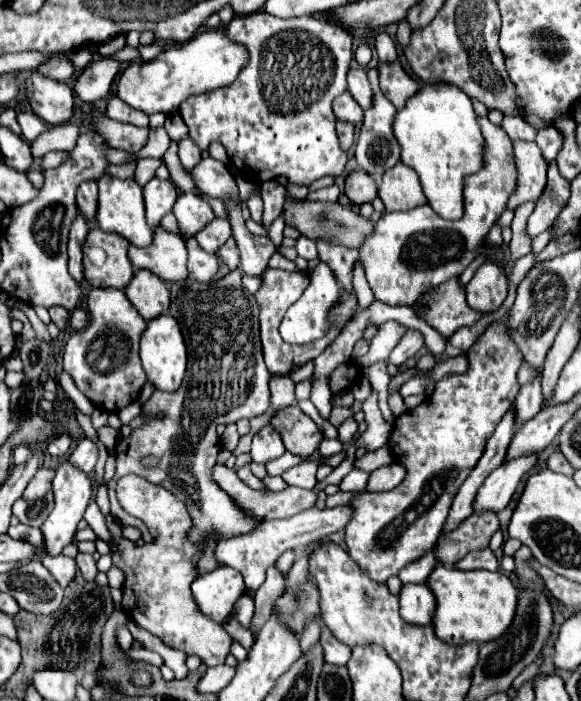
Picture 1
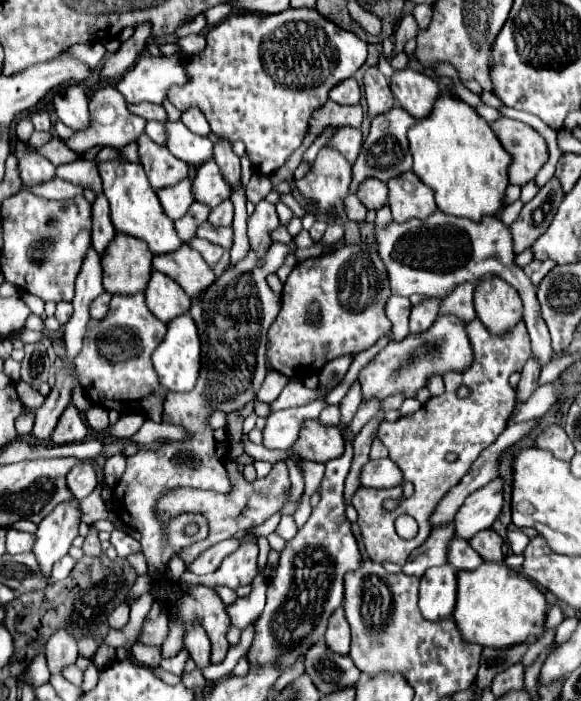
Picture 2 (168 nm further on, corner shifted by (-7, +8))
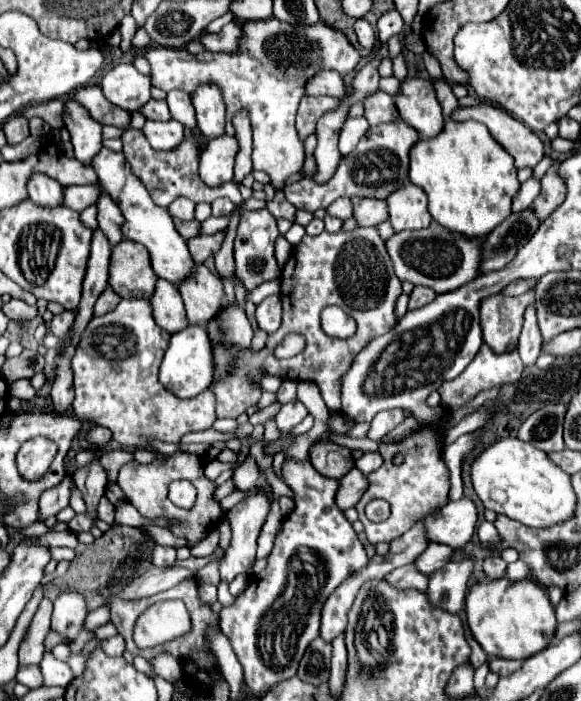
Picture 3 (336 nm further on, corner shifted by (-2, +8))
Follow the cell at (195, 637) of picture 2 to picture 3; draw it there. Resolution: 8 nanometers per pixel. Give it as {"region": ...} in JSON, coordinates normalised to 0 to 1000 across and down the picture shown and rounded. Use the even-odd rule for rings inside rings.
{"region":[[[313,856],[269,859],[238,879],[229,912],[239,924],[265,924],[275,919],[275,904],[308,904],[327,902],[327,879]]]}

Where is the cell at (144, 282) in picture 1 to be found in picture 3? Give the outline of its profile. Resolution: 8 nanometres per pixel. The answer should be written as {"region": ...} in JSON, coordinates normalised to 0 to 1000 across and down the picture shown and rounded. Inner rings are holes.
{"region":[[[275,397],[272,405],[269,405],[269,417],[258,425],[258,431],[262,431],[262,439],[265,439],[269,462],[275,468],[282,468],[286,474],[299,476],[299,474],[317,471],[324,465],[317,431],[310,425],[303,405]]]}

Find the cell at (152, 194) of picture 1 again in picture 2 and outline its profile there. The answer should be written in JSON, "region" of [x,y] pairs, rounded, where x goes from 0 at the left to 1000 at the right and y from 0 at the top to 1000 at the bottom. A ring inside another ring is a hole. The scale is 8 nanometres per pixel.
{"region":[[[315,257],[315,260],[305,260],[301,265],[291,265],[291,268],[281,268],[281,271],[267,271],[270,274],[270,282],[281,294],[281,302],[294,311],[294,314],[305,314],[312,311],[322,297],[332,291],[332,277],[329,277],[329,257]]]}

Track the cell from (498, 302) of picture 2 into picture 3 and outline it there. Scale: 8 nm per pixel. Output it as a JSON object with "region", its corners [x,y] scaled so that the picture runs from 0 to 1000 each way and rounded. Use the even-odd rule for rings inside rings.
{"region":[[[919,411],[888,425],[854,419],[830,431],[826,462],[830,462],[833,488],[854,505],[871,505],[871,499],[888,499],[892,479],[898,471],[902,442],[916,431],[919,431]]]}

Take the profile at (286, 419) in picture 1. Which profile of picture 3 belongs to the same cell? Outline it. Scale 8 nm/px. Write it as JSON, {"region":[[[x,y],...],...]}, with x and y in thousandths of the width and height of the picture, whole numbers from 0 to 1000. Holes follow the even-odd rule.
{"region":[[[544,631],[534,639],[534,659],[537,665],[561,682],[585,685],[592,676],[613,665],[606,645],[599,639],[589,639],[571,631]]]}

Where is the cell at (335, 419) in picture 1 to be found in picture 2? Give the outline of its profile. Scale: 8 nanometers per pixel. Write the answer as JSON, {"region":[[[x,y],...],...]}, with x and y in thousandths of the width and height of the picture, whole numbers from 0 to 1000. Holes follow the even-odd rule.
{"region":[[[563,579],[563,582],[549,591],[549,602],[566,605],[566,608],[583,608],[583,602],[587,602],[583,579]]]}

